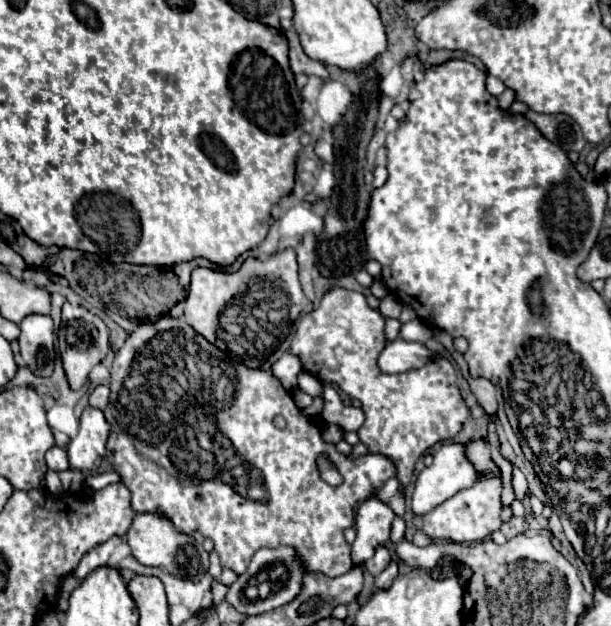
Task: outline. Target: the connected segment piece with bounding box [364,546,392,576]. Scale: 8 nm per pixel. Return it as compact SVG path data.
M378 546L376 552L374 552L374 556L372 556L370 560L366 560L364 566L366 566L366 570L368 570L372 576L378 576L378 574L388 566L390 560L392 560L390 550L388 550L386 546Z

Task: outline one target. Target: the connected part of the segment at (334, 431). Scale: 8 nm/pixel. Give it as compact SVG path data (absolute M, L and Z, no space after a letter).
M329 424L323 429L322 438L327 443L337 444L342 440L343 433L338 426Z

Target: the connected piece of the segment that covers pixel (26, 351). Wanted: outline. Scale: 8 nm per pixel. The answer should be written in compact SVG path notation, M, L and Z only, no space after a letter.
M30 314L20 324L20 354L26 366L38 376L50 376L54 368L54 330L52 318Z

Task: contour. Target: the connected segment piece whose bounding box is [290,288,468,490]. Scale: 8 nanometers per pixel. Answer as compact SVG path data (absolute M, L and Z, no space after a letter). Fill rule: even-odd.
M330 288L328 292L324 292L320 306L308 312L306 316L302 316L296 336L292 340L290 352L300 358L304 372L308 372L320 382L338 384L340 390L344 390L350 398L356 398L362 402L366 420L362 428L358 430L360 442L368 448L370 454L382 454L392 460L396 468L396 476L402 482L400 488L404 490L404 486L410 482L410 476L414 472L418 458L436 442L450 440L462 430L462 424L468 418L468 408L458 392L456 372L452 364L444 358L430 362L418 370L406 372L406 374L396 374L396 376L384 374L378 368L378 356L386 346L384 326L386 326L386 318L378 310L368 306L364 294L346 290L346 288Z

